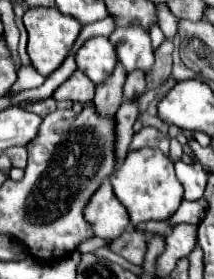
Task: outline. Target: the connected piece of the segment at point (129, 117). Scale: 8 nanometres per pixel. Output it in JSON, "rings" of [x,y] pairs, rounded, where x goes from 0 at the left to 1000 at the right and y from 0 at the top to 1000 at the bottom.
{"rings":[[[631,355],[584,362],[584,376],[556,384],[547,398],[547,441],[556,441],[556,498],[547,498],[547,556],[556,577],[584,570],[584,556],[603,548],[603,513],[621,498],[621,441],[650,419],[650,369]]]}

